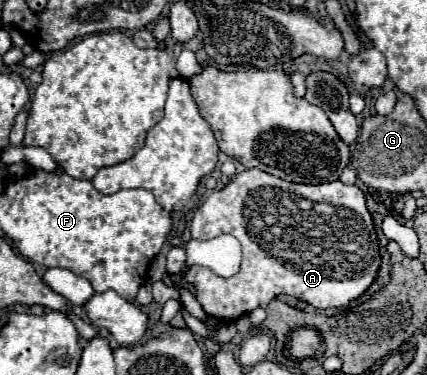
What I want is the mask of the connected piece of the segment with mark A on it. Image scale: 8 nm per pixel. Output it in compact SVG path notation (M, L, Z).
M245 169L233 175L223 189L211 191L207 201L193 215L193 239L213 239L223 233L235 235L243 245L239 273L233 279L221 279L211 269L193 265L185 275L187 283L193 285L195 297L203 309L211 317L223 321L235 321L255 307L267 307L269 301L281 293L307 301L315 309L347 307L353 299L361 297L371 287L381 267L379 237L373 225L373 217L367 209L365 195L357 185L345 185L341 181L301 185L283 181L261 169Z

